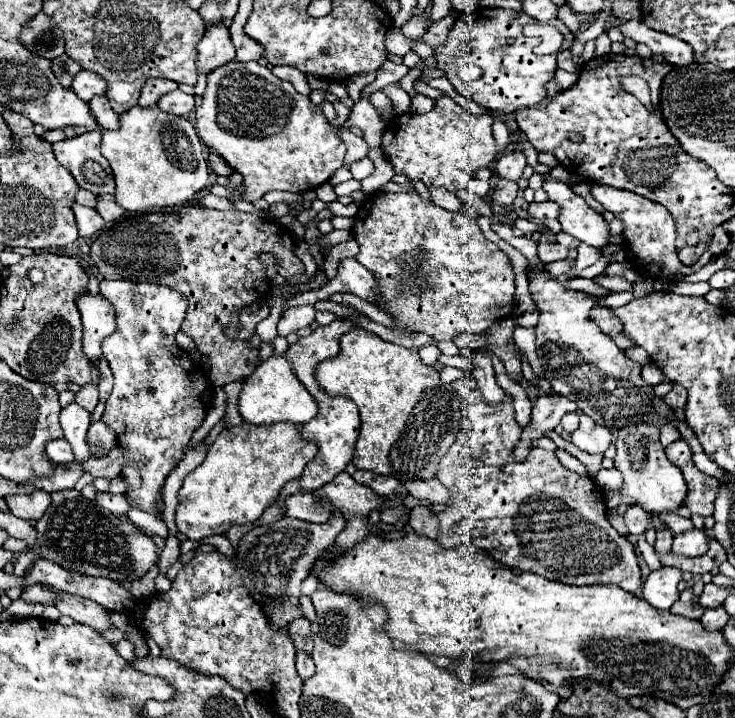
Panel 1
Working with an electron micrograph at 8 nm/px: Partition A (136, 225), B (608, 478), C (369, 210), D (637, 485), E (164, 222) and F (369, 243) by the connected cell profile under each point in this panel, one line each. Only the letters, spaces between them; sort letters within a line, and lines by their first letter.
A E
B
C F
D

